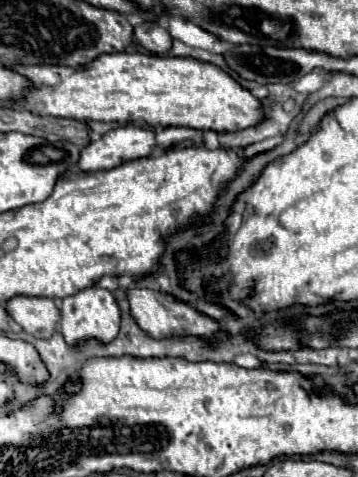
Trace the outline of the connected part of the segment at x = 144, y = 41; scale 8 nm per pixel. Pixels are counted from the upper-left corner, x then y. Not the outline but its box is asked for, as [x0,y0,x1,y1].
[133,23,171,53]

